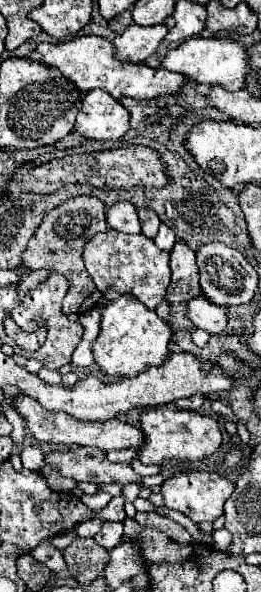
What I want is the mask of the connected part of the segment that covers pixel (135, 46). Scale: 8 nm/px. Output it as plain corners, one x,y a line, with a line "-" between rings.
131,23
125,29
125,33
117,35
113,39
115,53
123,61
143,63
147,57
151,57
155,53
155,49
159,47
159,43
167,35
167,31
169,31
169,27
165,27
165,25
141,27
137,23

